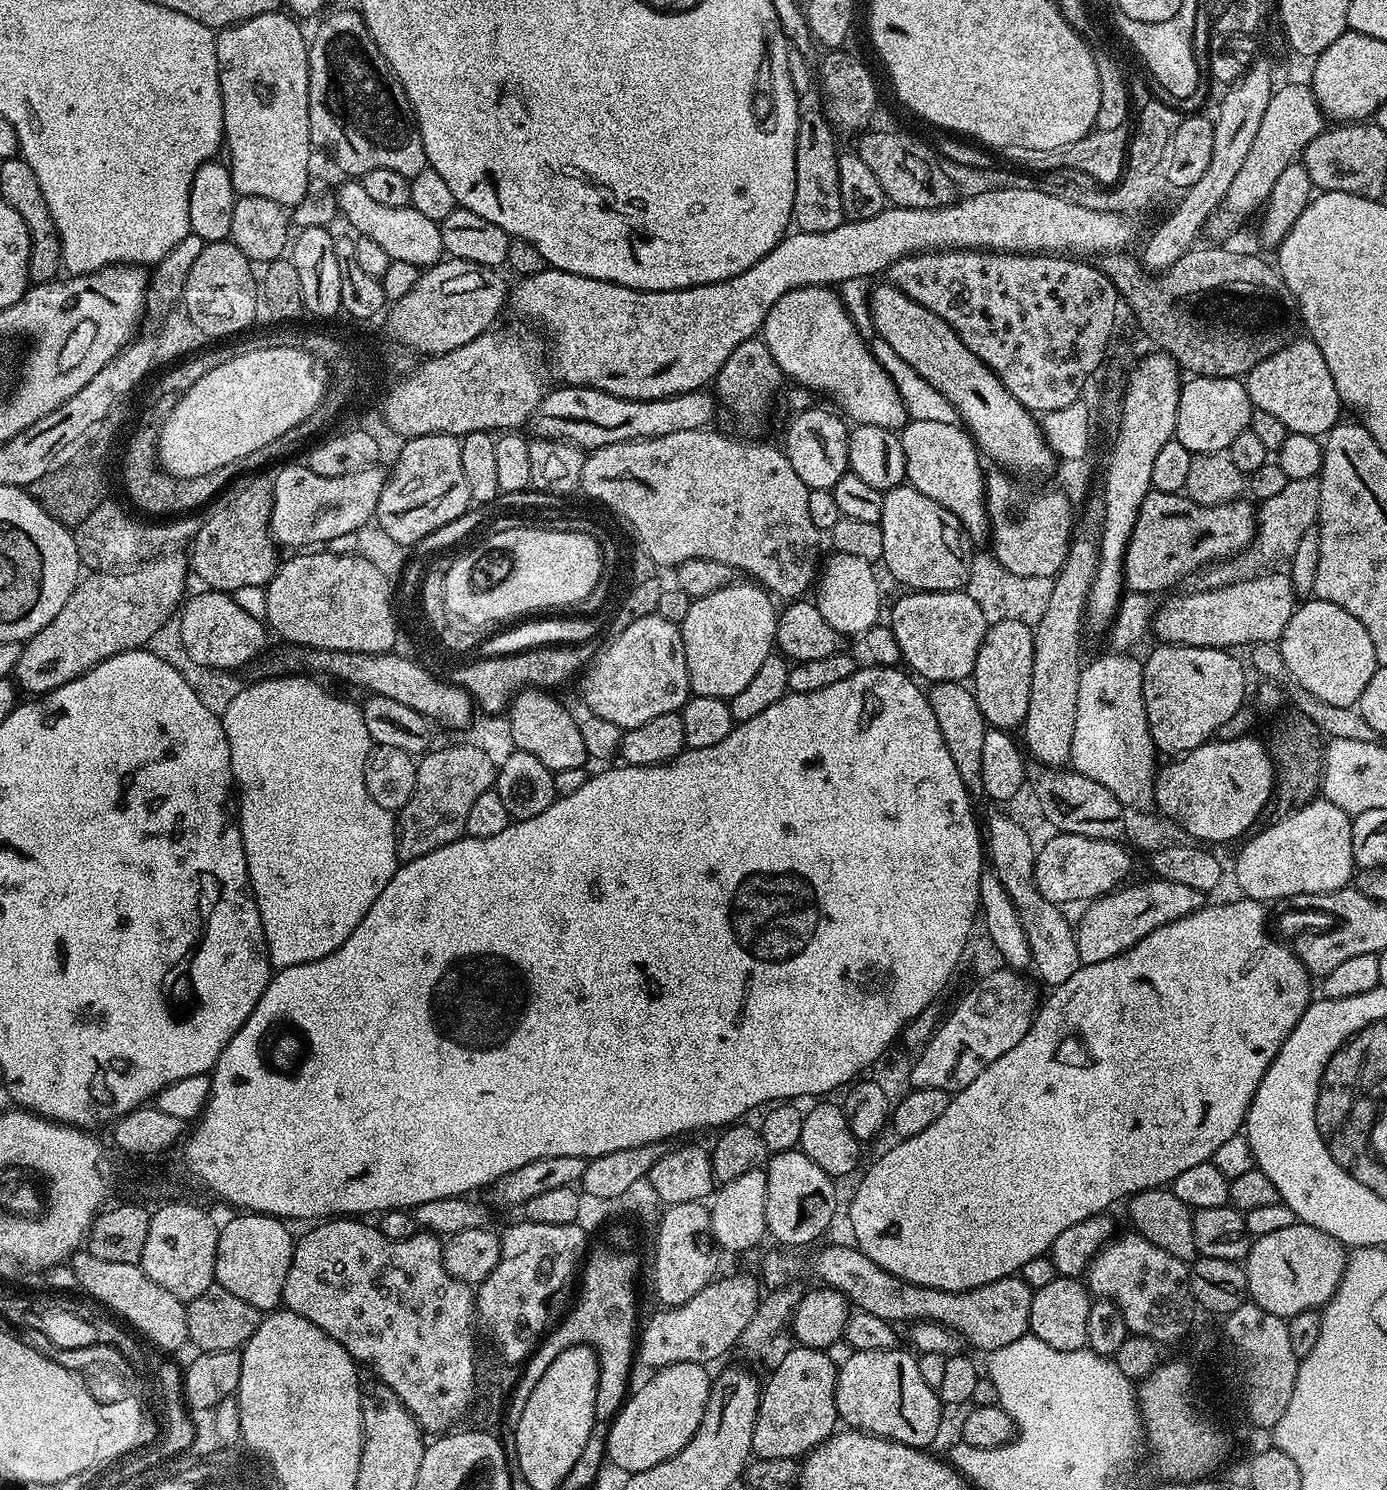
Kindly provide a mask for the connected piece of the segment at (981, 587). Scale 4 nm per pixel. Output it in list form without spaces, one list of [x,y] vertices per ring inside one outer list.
[[[975,553],[970,566],[970,574],[964,590],[970,594],[970,598],[978,603],[982,614],[991,624],[1000,621],[1022,621],[1033,628],[1041,620],[1049,605],[1052,592],[1051,577],[1048,578],[1022,578],[1021,575],[1010,573],[987,553]]]

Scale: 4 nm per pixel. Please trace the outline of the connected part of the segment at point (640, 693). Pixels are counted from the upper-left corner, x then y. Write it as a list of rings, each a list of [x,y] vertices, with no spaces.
[[[653,614],[638,618],[616,633],[616,640],[610,641],[601,652],[599,649],[592,663],[579,677],[580,696],[588,707],[587,711],[598,718],[606,718],[606,722],[614,722],[614,726],[621,730],[642,726],[642,722],[650,722],[650,718],[658,718],[658,714],[679,712],[690,698],[686,654],[679,627],[666,618]]]

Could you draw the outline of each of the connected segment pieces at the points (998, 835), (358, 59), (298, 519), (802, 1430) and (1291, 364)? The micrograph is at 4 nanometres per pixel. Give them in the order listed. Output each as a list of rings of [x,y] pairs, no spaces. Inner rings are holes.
[[[996,814],[984,824],[985,853],[990,867],[997,874],[1003,888],[1014,904],[1023,932],[1029,943],[1033,969],[1053,988],[1066,982],[1080,968],[1075,927],[1062,914],[1063,909],[1048,902],[1036,888],[1033,870],[1037,847],[1027,830],[1014,819]]]
[[[352,10],[336,12],[329,20],[323,20],[308,45],[308,117],[313,145],[336,152],[336,164],[348,178],[359,178],[370,170],[394,170],[409,178],[422,174],[428,159],[416,125],[416,111],[410,106],[406,90],[402,90],[402,82],[398,82],[374,42],[363,16]]]
[[[304,462],[286,465],[272,480],[272,539],[277,545],[292,548],[288,550],[308,550],[313,546],[327,546],[332,538],[342,534],[359,533],[360,527],[376,515],[385,479],[385,469],[383,472],[380,466],[326,478],[314,474]]]
[[[794,1346],[790,1350],[790,1354],[786,1354],[786,1358],[770,1372],[769,1380],[763,1381],[756,1425],[752,1435],[753,1457],[790,1458],[791,1460],[803,1458],[837,1431],[836,1374],[838,1364],[837,1361],[832,1361],[828,1355],[829,1353],[824,1350]]]
[[[1311,338],[1285,343],[1274,354],[1257,359],[1246,373],[1248,397],[1253,408],[1275,414],[1289,432],[1323,437],[1341,419],[1342,405],[1338,390],[1334,390],[1334,378],[1326,367],[1322,350]]]

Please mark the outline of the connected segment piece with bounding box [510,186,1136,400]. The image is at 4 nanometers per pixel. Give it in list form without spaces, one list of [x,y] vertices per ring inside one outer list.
[[[1017,186],[1014,188],[1003,188],[1002,190],[992,190],[990,194],[964,196],[957,199],[956,203],[947,204],[944,208],[898,208],[885,206],[878,214],[874,214],[874,218],[862,218],[861,220],[845,219],[843,224],[834,226],[834,230],[830,230],[826,234],[793,231],[777,242],[774,250],[770,250],[766,254],[766,258],[754,262],[754,266],[750,266],[742,274],[732,276],[729,280],[723,280],[722,282],[703,284],[702,286],[683,288],[682,290],[640,292],[637,288],[618,286],[614,282],[602,282],[598,278],[586,278],[585,276],[570,274],[549,266],[538,274],[523,277],[517,283],[520,285],[516,289],[514,287],[511,289],[510,308],[512,306],[518,315],[525,316],[528,320],[537,320],[541,324],[539,327],[543,329],[547,339],[550,341],[550,368],[554,373],[555,379],[556,376],[560,379],[557,381],[574,388],[597,388],[606,394],[614,394],[618,398],[626,398],[627,400],[665,400],[678,394],[698,392],[705,386],[711,385],[715,381],[717,374],[722,370],[726,358],[730,358],[730,354],[734,354],[734,350],[738,346],[742,346],[742,342],[753,339],[763,329],[766,322],[766,314],[770,314],[770,306],[774,306],[774,302],[778,302],[778,298],[782,298],[782,294],[786,294],[790,290],[837,286],[836,284],[844,284],[847,280],[860,280],[863,276],[876,276],[879,272],[881,275],[887,273],[888,267],[894,262],[898,262],[904,256],[915,256],[917,252],[987,250],[989,252],[1018,252],[1021,254],[1071,254],[1076,258],[1096,258],[1105,252],[1123,252],[1129,247],[1127,244],[1135,238],[1136,228],[1128,221],[1131,219],[1127,215],[1119,212],[1090,210],[1086,206],[1078,206],[1076,201],[1067,195],[1064,196],[1055,196],[1052,192],[1043,192],[1040,188]]]

